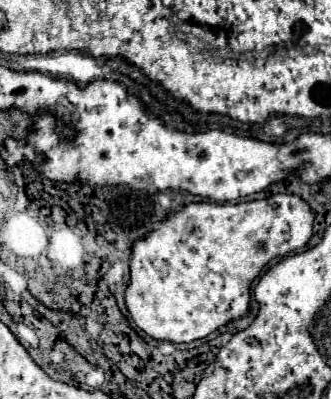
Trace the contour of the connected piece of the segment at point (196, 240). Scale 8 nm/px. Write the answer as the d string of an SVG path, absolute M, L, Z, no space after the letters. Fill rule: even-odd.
M271 195L259 201L247 201L237 205L217 205L209 201L187 203L177 213L169 213L157 229L137 239L131 247L131 279L125 291L125 305L133 323L149 337L185 343L203 339L229 321L241 319L249 313L251 283L275 257L285 257L313 237L315 215L307 201L299 195Z

